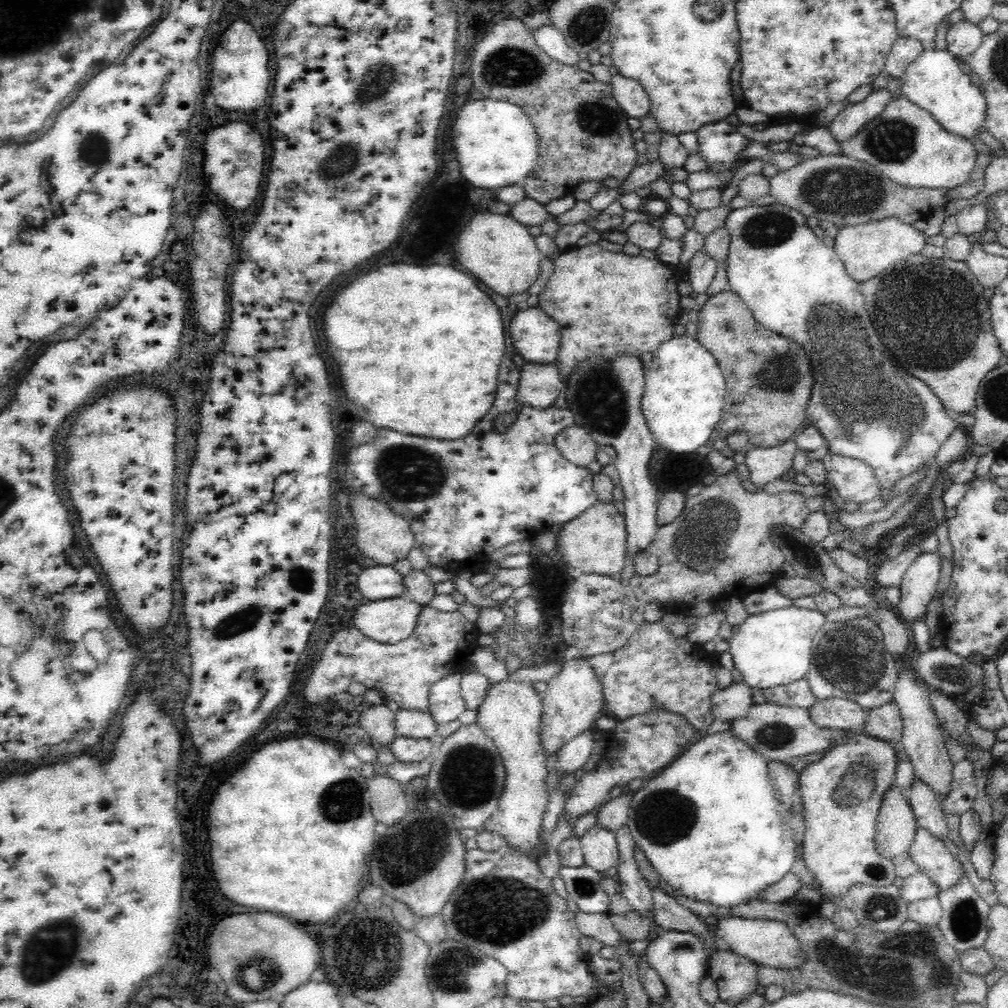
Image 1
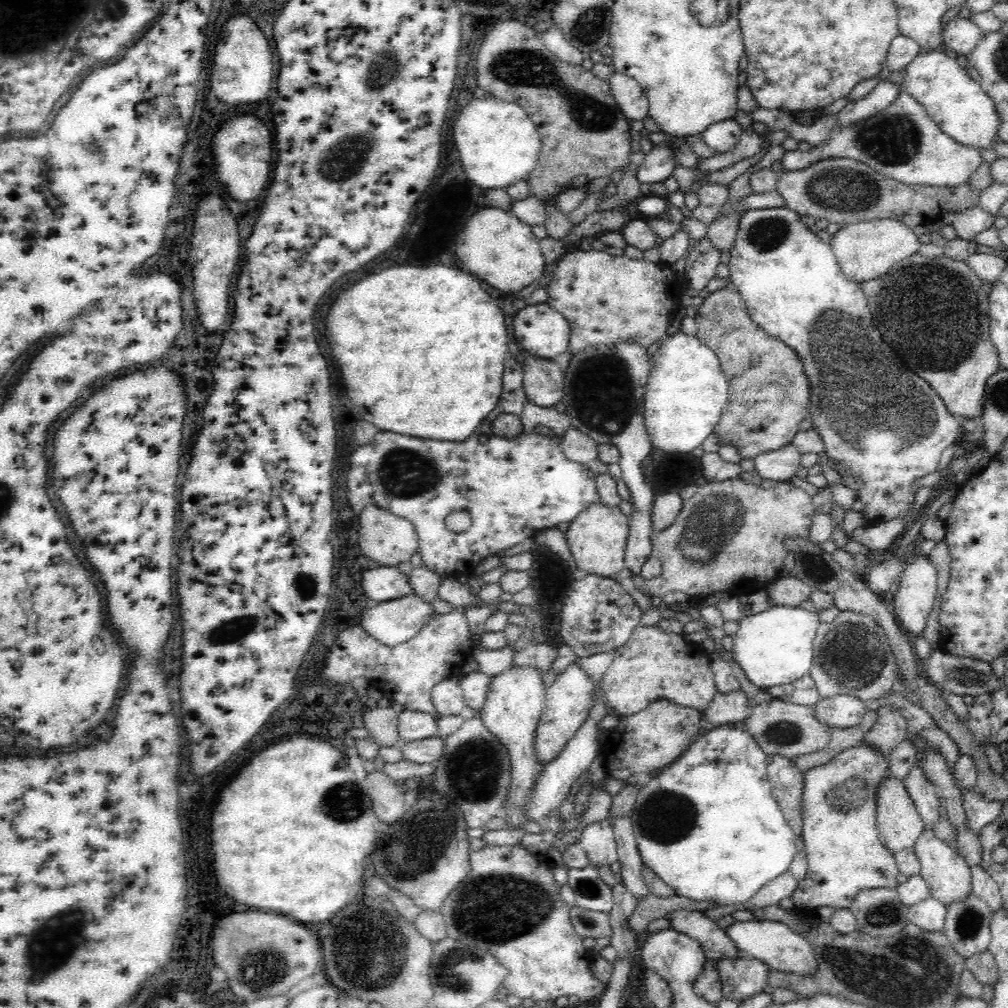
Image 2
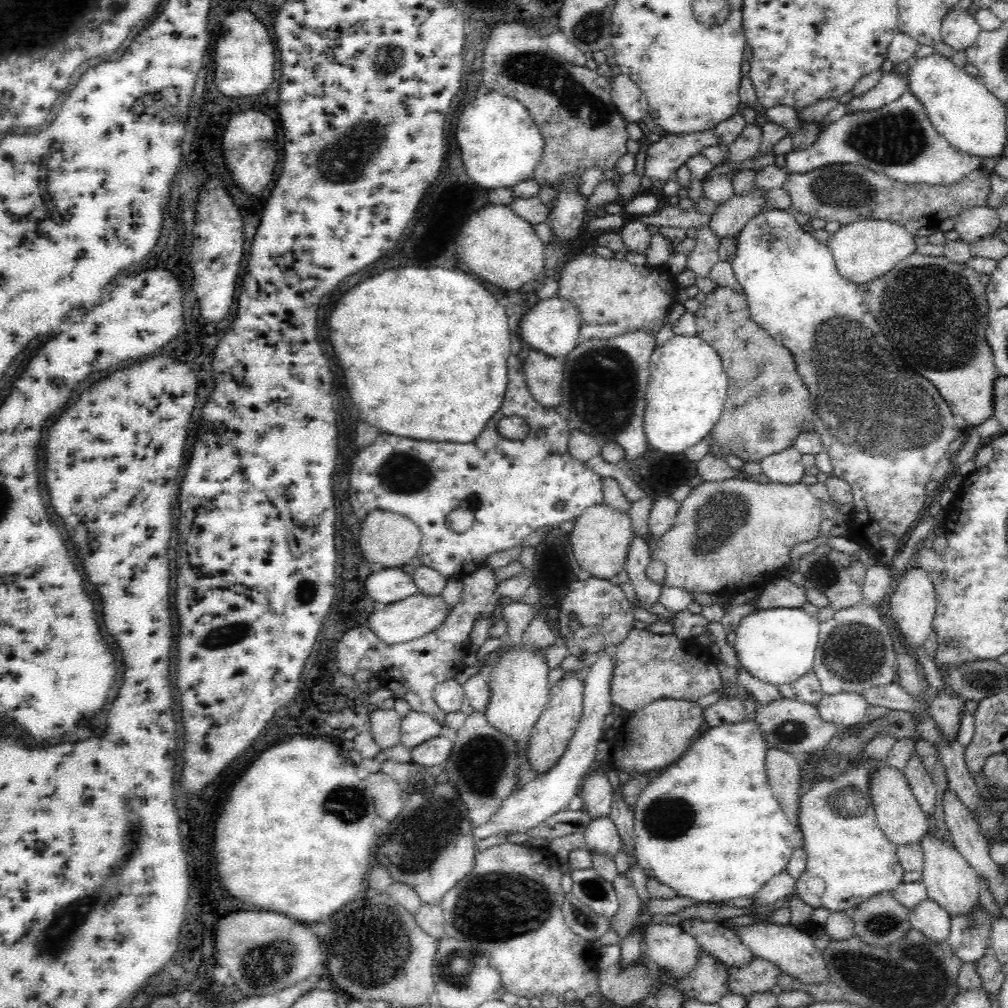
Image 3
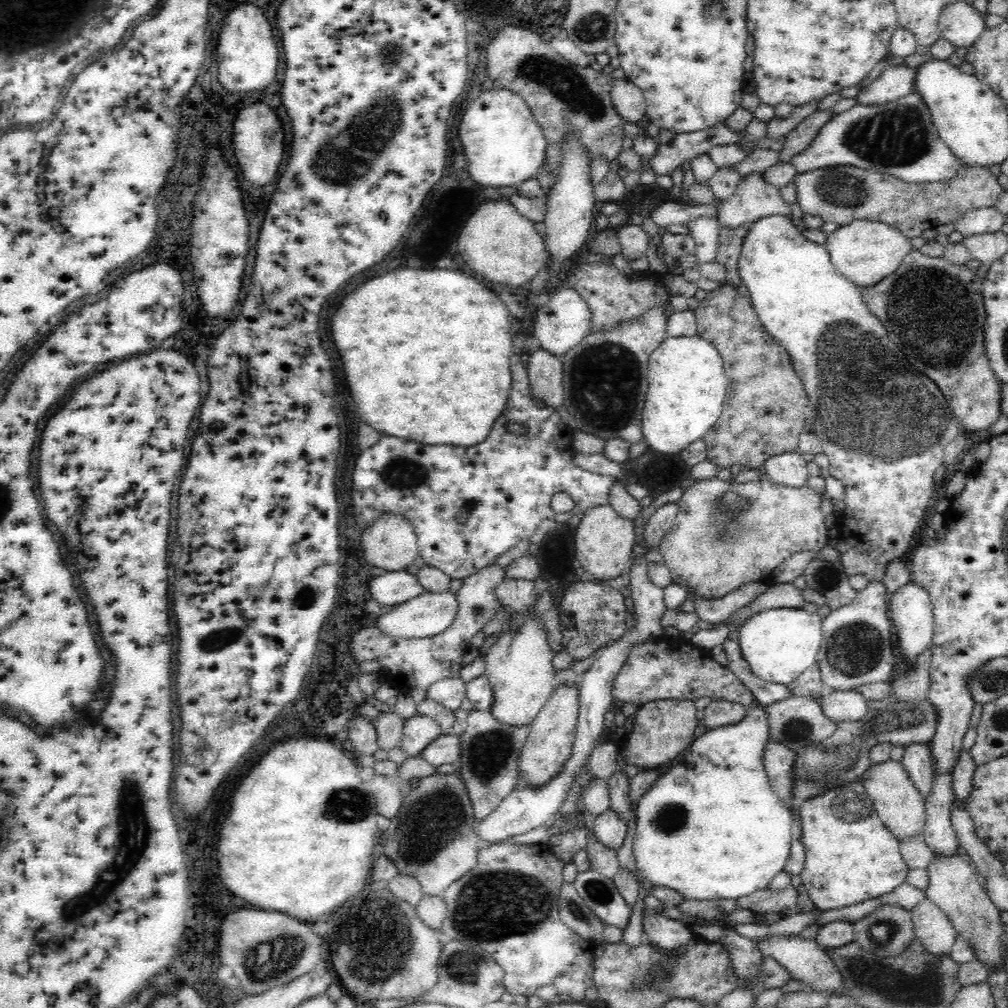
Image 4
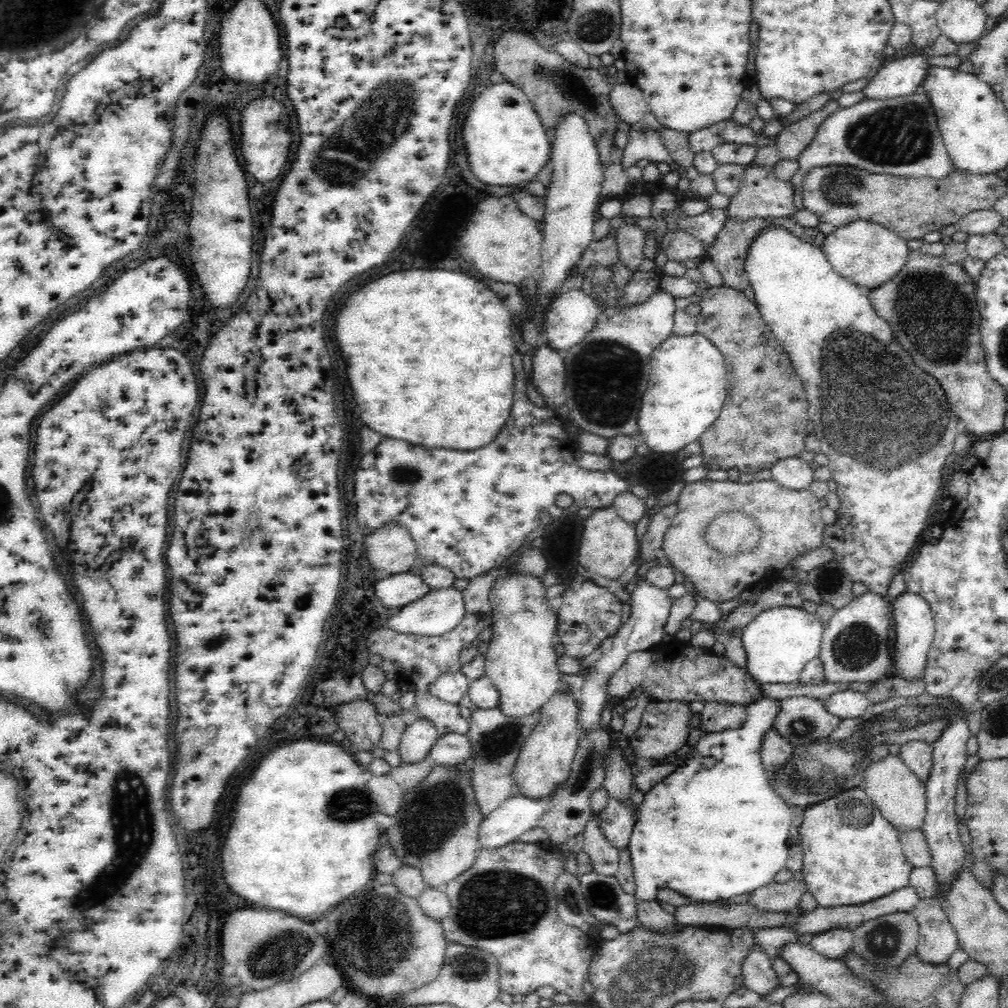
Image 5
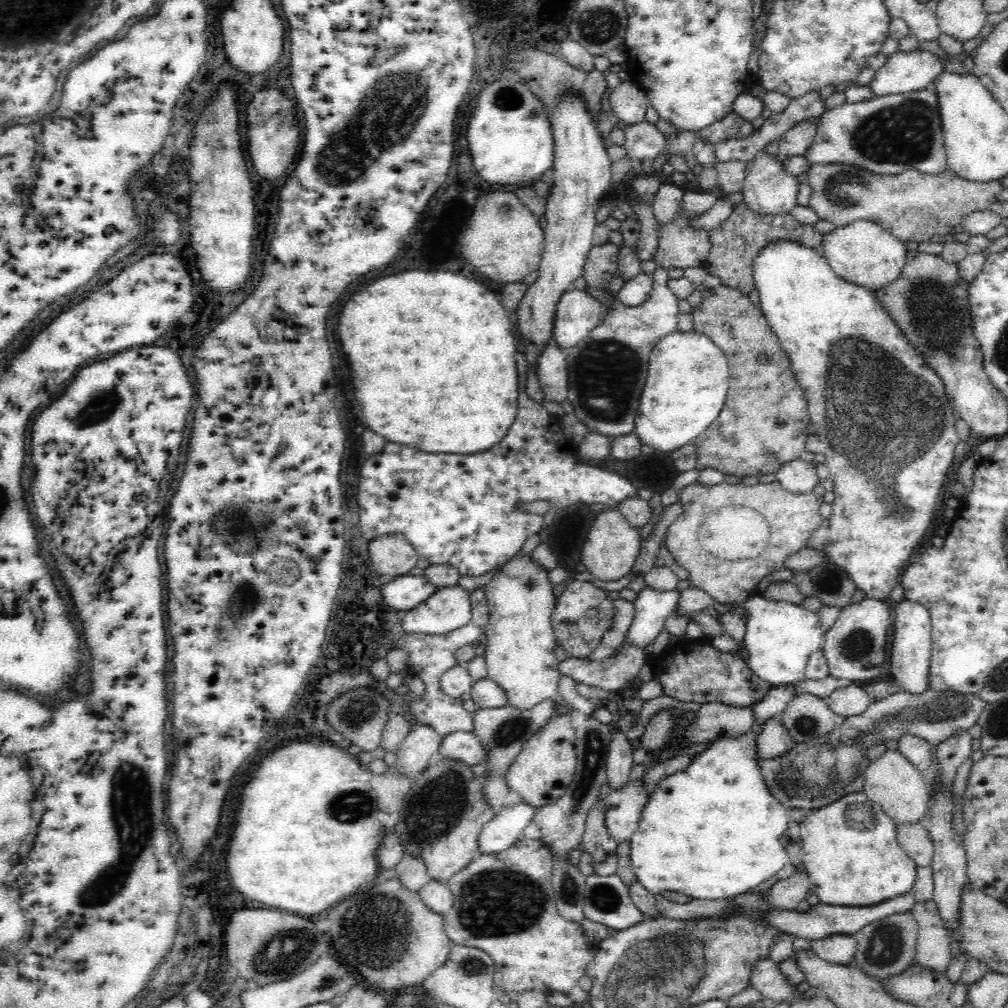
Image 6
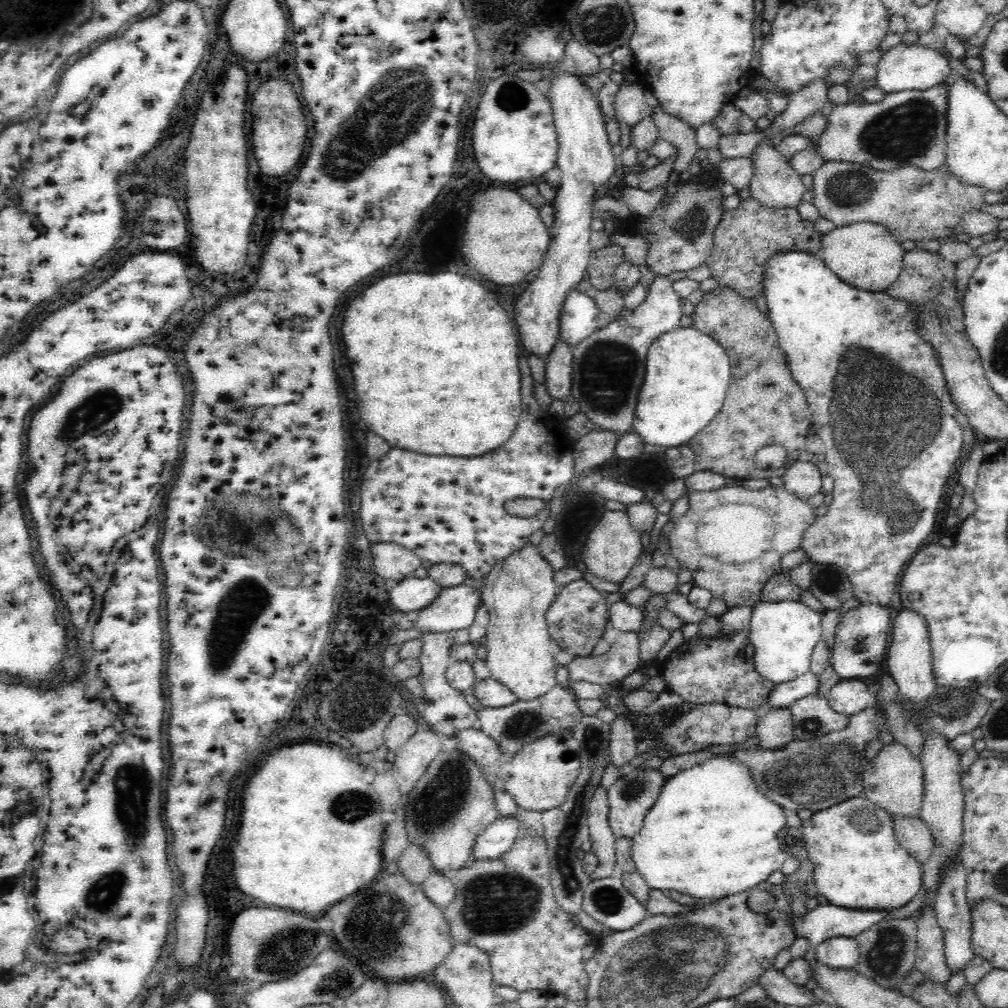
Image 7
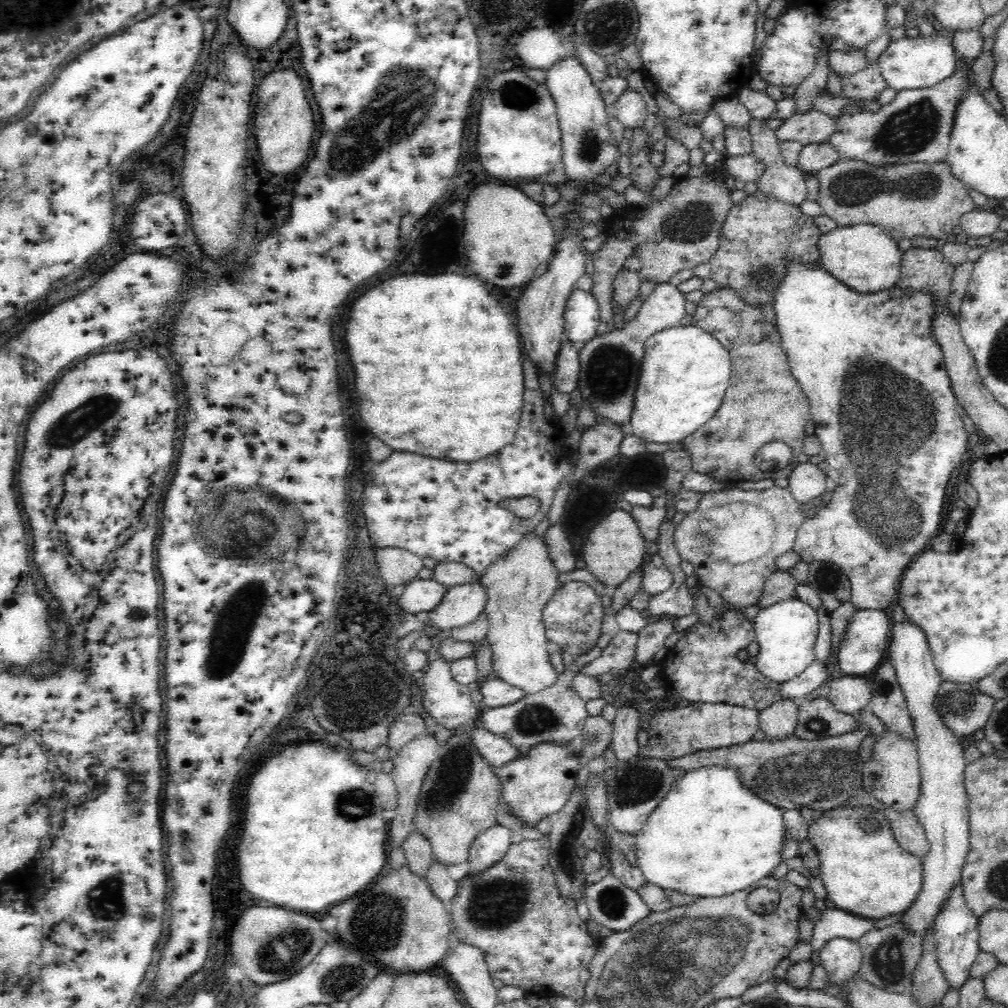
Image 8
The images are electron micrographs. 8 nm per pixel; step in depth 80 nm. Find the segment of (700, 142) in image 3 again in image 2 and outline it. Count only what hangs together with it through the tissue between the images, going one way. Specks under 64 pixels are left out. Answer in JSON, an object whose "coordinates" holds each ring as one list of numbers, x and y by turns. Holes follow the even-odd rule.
{"coordinates":[[653,145,645,154,645,159,636,170,636,179,639,184,663,182,671,176,676,166,676,159,672,151,664,145]]}

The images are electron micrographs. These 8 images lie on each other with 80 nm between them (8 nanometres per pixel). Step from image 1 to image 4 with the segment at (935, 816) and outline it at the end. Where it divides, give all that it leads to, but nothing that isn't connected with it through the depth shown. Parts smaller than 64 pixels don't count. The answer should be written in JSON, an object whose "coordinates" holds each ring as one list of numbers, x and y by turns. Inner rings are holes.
{"coordinates":[[926,743,907,745,901,763,906,769,910,781,912,781,912,784,918,789,922,799,926,802,933,783,930,753,928,753]]}

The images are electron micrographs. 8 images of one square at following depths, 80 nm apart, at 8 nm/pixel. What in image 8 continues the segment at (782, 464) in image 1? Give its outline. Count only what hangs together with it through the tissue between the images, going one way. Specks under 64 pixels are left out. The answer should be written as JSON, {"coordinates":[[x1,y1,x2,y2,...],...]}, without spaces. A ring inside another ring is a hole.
{"coordinates":[[800,462,792,469,785,483,798,502,806,503,820,494,827,494,826,478,827,474,824,474,818,466,810,462]]}

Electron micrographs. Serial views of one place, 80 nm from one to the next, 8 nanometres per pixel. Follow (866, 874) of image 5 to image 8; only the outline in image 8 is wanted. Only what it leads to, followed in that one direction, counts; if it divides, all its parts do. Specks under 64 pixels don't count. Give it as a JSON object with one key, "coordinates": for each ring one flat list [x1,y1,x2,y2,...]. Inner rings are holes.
{"coordinates":[[844,804,824,811,817,820,810,822,807,839,818,855,819,876,826,898,834,902,836,907,858,916,882,921,884,916,905,912,919,895,923,884,922,860,898,845,888,820,876,808]]}

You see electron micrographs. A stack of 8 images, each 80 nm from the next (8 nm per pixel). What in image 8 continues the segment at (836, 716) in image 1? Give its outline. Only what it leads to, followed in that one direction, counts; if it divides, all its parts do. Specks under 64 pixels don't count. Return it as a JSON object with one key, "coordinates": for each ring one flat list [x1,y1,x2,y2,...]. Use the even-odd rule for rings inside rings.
{"coordinates":[[842,675,841,678,832,682,830,692,826,697,832,703,832,706,841,713,857,715,859,711,868,709,872,698,872,689,864,677]]}

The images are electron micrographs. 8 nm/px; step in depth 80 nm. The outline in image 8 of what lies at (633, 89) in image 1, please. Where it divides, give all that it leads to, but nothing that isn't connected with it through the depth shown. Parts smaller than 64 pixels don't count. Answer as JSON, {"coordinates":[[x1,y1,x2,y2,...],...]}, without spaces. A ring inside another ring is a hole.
{"coordinates":[[627,88,612,105,611,114,618,118,624,127,636,129,642,127,649,113,642,92]]}

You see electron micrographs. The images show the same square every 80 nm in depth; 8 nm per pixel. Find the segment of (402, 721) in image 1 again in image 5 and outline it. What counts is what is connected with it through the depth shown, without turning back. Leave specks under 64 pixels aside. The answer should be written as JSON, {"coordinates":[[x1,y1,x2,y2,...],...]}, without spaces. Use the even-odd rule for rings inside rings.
{"coordinates":[[417,718,413,724,406,726,398,747,401,762,420,762,428,756,428,750,441,734,431,720]]}

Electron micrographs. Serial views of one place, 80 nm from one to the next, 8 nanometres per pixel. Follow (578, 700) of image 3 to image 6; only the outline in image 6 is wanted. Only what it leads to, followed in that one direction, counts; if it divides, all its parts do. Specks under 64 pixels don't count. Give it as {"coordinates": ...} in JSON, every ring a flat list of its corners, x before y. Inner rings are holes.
{"coordinates":[[559,698,554,709,554,716,525,742,520,754,505,772,509,789,518,792,528,805,536,808,556,801,572,780,575,770,575,730,570,723,573,710]]}

